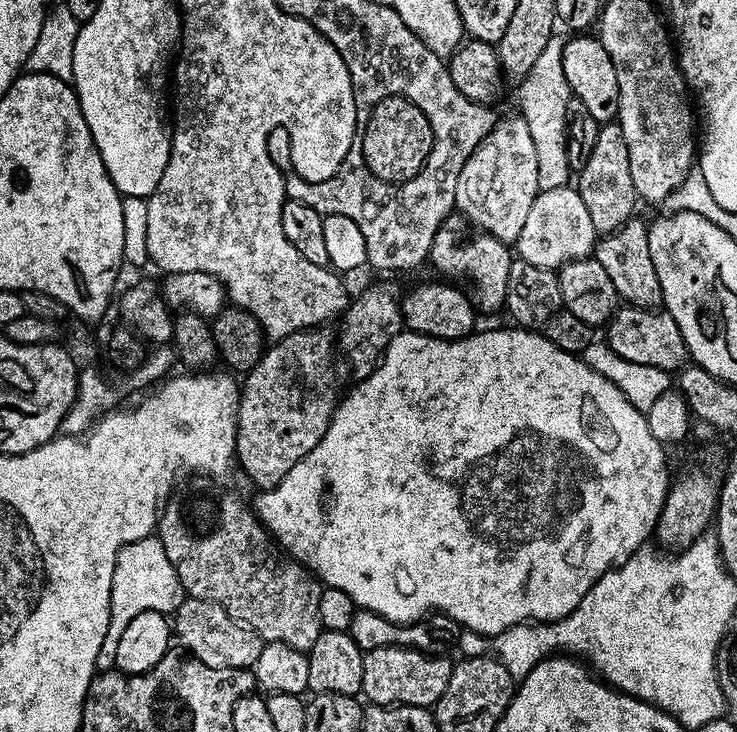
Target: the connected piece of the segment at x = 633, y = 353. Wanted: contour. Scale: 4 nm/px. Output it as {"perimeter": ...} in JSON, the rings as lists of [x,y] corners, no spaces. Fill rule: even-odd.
{"perimeter":[[[631,306],[617,307],[606,324],[607,344],[615,354],[643,366],[660,367],[672,374],[684,367],[689,359],[688,347],[678,330],[678,324],[666,310],[650,308],[634,308]]]}

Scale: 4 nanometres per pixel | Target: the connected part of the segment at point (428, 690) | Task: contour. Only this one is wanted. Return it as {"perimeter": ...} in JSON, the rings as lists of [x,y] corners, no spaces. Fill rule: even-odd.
{"perimeter":[[[393,644],[375,648],[363,655],[360,692],[368,704],[381,704],[384,708],[401,704],[431,709],[438,698],[442,698],[450,682],[453,661],[447,655],[434,656],[416,648],[399,648]]]}

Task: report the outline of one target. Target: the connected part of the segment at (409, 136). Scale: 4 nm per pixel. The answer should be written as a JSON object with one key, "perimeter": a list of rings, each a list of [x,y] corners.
{"perimeter":[[[390,96],[378,101],[367,113],[358,145],[367,168],[380,182],[400,185],[414,178],[425,164],[432,150],[432,127],[414,102],[402,96]]]}

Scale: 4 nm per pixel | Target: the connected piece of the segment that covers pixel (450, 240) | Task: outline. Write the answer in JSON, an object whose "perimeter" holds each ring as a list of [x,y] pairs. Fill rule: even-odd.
{"perimeter":[[[452,214],[441,225],[437,233],[434,234],[434,240],[430,245],[428,260],[438,271],[441,277],[452,278],[448,276],[461,276],[464,280],[472,283],[470,287],[470,299],[481,313],[499,313],[506,305],[506,286],[510,282],[510,266],[514,259],[514,252],[507,244],[503,244],[498,238],[494,238],[472,227],[467,220],[459,215]]]}

